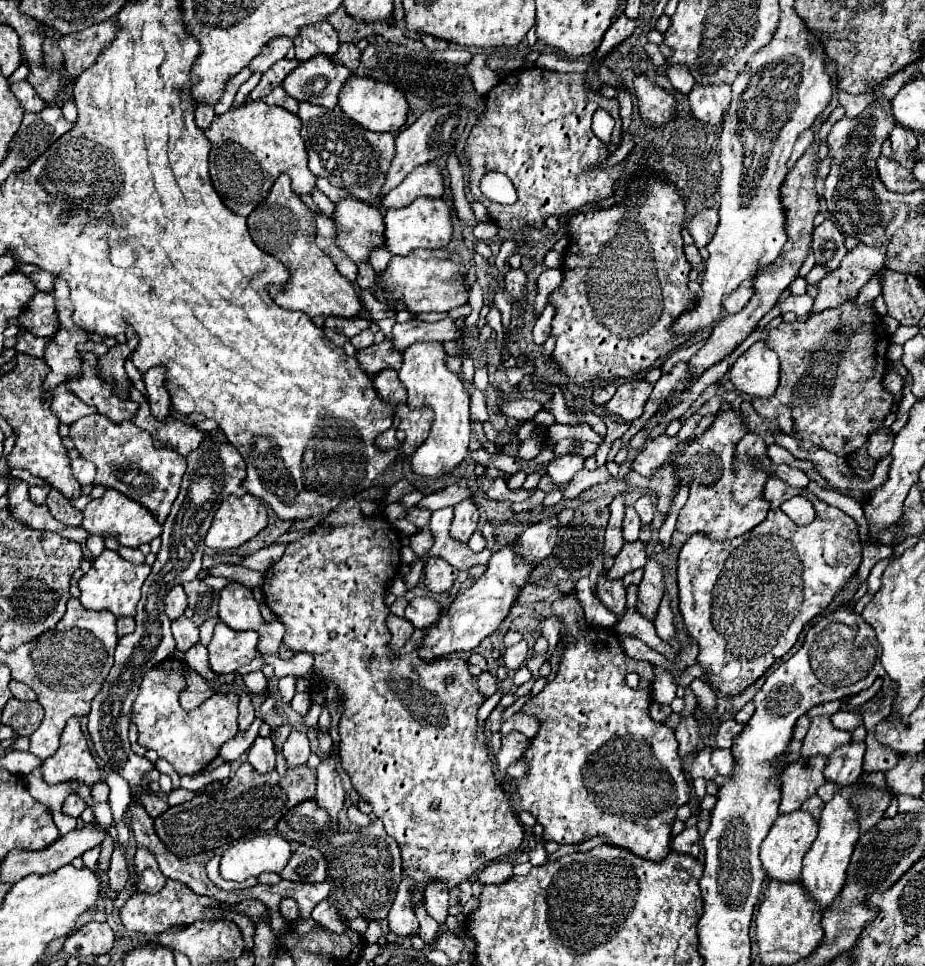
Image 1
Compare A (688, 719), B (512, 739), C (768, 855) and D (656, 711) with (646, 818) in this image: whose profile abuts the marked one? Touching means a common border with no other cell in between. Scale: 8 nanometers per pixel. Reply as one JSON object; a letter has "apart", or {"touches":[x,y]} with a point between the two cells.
{"A":{"touches":[677,743]},"B":{"touches":[528,749]},"C":"apart","D":{"touches":[650,717]}}

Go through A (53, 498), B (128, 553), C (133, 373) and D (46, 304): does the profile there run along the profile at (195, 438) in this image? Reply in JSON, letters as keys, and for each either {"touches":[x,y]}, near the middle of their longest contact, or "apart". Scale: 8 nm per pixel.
{"A":"apart","B":"apart","C":{"touches":[139,391]},"D":"apart"}

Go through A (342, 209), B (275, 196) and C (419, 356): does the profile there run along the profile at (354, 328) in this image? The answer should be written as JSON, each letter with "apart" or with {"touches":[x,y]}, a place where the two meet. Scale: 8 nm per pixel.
{"A":"apart","B":{"touches":[342,317]},"C":"apart"}

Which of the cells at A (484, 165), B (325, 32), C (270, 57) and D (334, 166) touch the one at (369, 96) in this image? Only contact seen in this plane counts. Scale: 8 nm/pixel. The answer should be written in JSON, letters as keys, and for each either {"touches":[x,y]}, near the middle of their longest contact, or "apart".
{"A":"apart","B":"apart","C":"apart","D":{"touches":[361,125]}}

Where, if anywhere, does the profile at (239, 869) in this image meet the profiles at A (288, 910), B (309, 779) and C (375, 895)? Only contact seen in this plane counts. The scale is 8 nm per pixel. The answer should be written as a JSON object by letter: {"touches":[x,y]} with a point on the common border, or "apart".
{"A":"apart","B":{"touches":[252,836]},"C":{"touches":[281,835]}}

